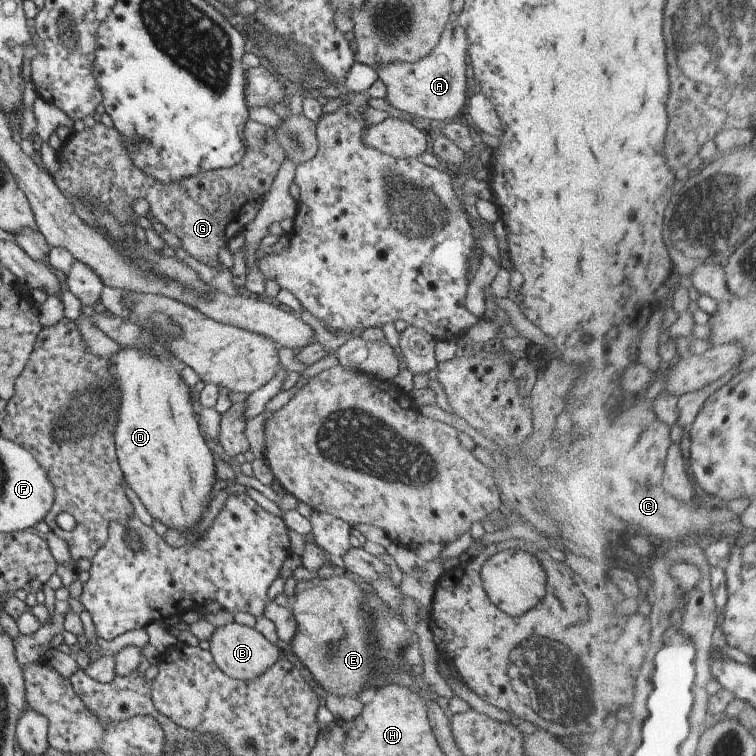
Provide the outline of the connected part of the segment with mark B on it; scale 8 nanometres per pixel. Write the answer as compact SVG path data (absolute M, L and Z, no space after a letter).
M234 621L217 627L208 640L209 652L217 668L236 681L250 681L263 674L272 664L281 658L281 650L271 644L253 627L247 627Z

